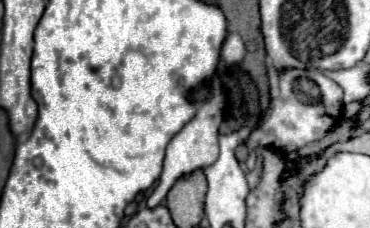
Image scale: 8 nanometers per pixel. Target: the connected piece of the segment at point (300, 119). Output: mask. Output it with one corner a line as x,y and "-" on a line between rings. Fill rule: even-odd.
284,70
278,72
280,96
270,104
270,116
262,122
262,148
274,148
278,154
288,154
316,142
328,134
342,118
342,88
324,76
320,70

